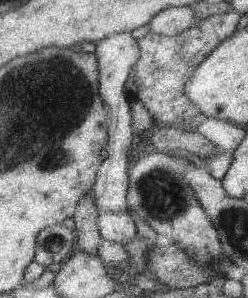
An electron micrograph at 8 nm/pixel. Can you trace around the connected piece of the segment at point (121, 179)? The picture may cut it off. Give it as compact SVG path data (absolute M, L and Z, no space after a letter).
M130 32L114 34L96 44L96 54L100 64L101 96L109 108L108 157L103 160L97 174L94 192L100 213L126 213L129 209L128 194L130 185L131 146L137 142L131 104L133 98L128 94L127 83L141 58L139 43Z

